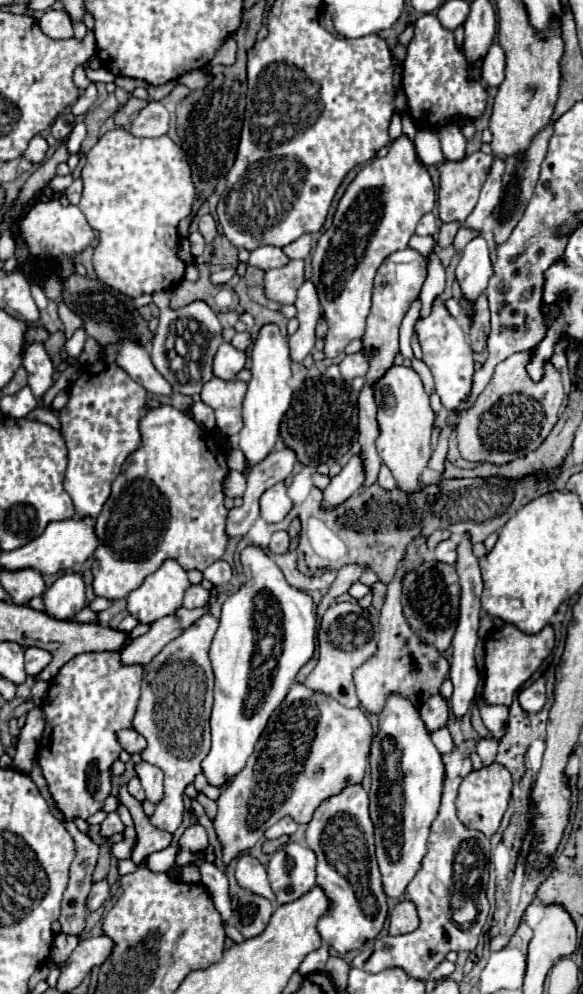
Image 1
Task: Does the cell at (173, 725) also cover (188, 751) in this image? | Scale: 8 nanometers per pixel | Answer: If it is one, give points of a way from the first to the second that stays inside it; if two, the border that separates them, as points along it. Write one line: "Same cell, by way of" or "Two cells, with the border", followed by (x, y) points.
Same cell, by way of (178, 739)

